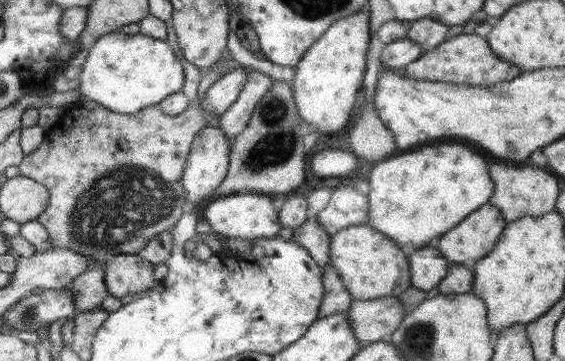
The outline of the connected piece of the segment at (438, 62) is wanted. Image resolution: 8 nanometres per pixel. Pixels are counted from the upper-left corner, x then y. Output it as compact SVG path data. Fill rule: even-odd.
M477 33L459 34L438 44L435 48L426 52L400 69L409 78L415 80L438 80L439 82L452 82L453 84L468 84L469 86L491 86L513 80L520 75L520 68L501 60L491 50L487 39Z

